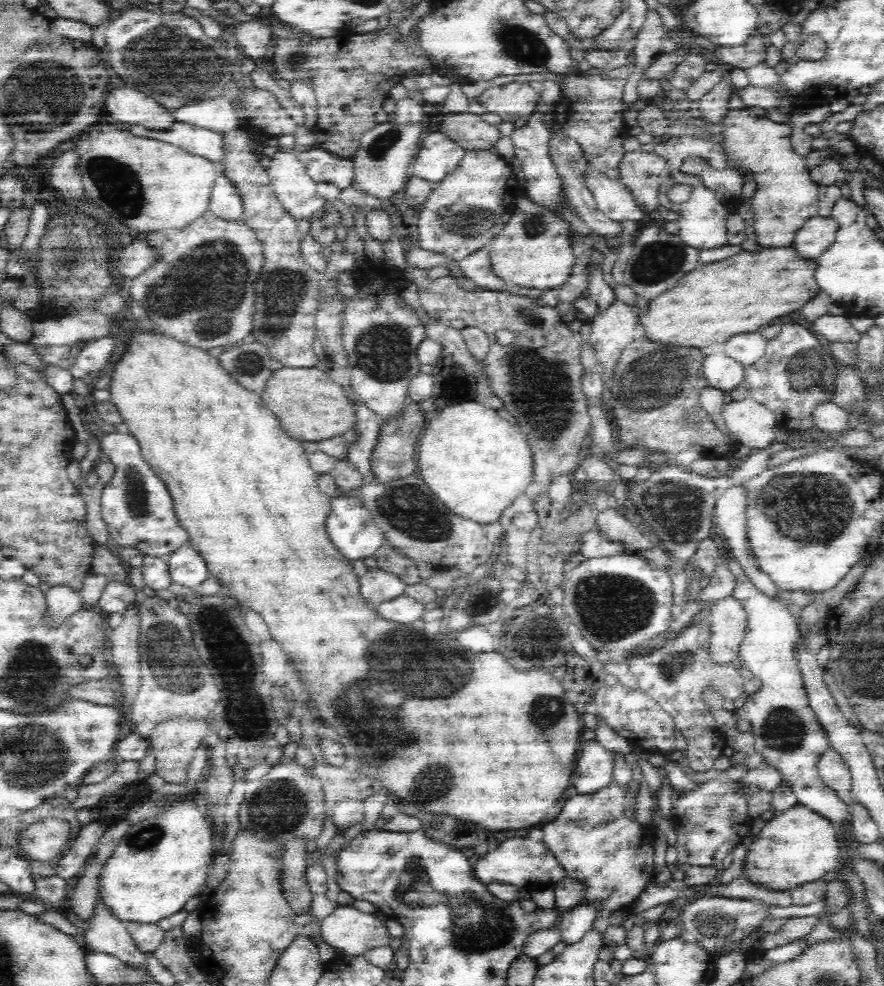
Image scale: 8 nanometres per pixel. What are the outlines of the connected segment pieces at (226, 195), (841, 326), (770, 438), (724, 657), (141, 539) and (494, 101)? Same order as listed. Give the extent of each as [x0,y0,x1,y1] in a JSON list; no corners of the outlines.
[[209,172,243,221],[813,313,862,343],[721,398,780,450],[708,595,747,665],[99,432,188,558],[479,82,541,122]]

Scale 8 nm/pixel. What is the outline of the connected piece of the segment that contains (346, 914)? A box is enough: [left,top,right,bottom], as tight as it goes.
[320,905,391,956]

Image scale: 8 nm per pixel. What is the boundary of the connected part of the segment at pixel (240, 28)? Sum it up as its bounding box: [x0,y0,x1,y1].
[232,22,272,60]

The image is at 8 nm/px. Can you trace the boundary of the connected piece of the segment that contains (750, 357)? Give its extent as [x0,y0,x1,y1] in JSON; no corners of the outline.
[721,332,769,367]

